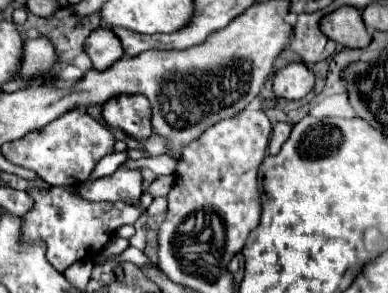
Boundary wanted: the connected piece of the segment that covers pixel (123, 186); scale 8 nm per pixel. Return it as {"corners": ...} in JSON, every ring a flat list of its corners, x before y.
{"corners":[[126,166,118,168,112,176,98,178,92,184,80,184,76,192,90,202,98,200,122,200,130,206,140,204,142,196,142,172,140,170,130,170]]}

